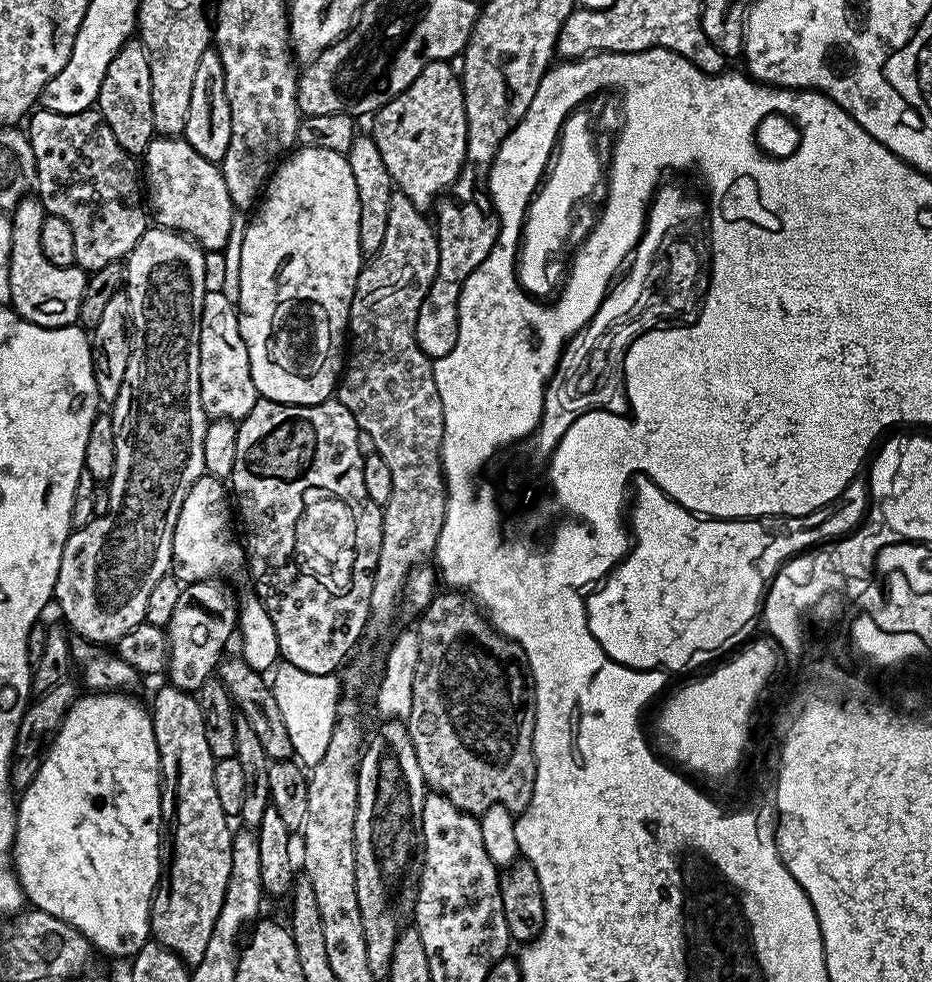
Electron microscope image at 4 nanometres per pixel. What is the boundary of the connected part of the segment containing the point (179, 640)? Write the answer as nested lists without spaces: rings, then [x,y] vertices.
[[[215,579],[199,580],[196,584],[182,587],[174,610],[174,618],[170,618],[166,635],[168,637],[168,662],[166,676],[169,676],[171,687],[180,688],[184,692],[199,693],[200,687],[207,680],[213,679],[214,673],[225,655],[224,647],[228,639],[234,636],[238,624],[238,608],[228,597],[228,592]]]

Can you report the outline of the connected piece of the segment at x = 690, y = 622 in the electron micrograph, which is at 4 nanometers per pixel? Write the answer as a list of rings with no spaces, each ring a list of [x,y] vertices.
[[[640,470],[633,474],[630,485],[632,493],[632,503],[628,516],[630,527],[631,546],[624,559],[613,568],[604,578],[600,587],[593,589],[585,599],[587,610],[587,626],[591,634],[602,646],[602,650],[619,664],[625,664],[627,668],[639,668],[647,670],[649,668],[659,668],[665,673],[678,672],[686,673],[686,665],[696,664],[696,660],[708,660],[712,652],[720,652],[720,648],[728,648],[728,644],[736,644],[736,640],[744,640],[744,636],[752,636],[752,628],[760,624],[760,632],[768,632],[768,620],[766,620],[766,610],[768,610],[768,594],[770,594],[770,580],[774,578],[774,573],[780,565],[795,556],[792,551],[792,540],[784,540],[781,530],[774,530],[767,517],[749,517],[745,514],[725,514],[716,515],[715,510],[702,510],[698,504],[686,506],[684,500],[680,500],[672,491],[668,491],[665,484],[660,484],[660,479],[652,476],[651,471]]]

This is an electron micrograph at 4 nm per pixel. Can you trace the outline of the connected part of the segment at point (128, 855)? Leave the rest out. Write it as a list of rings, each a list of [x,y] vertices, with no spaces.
[[[117,690],[111,694],[92,692],[81,695],[64,715],[58,734],[52,737],[52,745],[48,753],[40,761],[40,769],[34,782],[23,789],[16,809],[16,841],[12,844],[12,866],[16,869],[16,877],[25,897],[38,906],[39,911],[54,914],[62,918],[62,922],[72,923],[81,934],[88,939],[93,949],[105,952],[108,956],[135,956],[137,950],[149,943],[152,935],[152,899],[156,887],[160,884],[162,871],[162,857],[160,855],[160,833],[162,831],[162,817],[160,815],[160,798],[162,795],[162,773],[160,770],[160,755],[158,742],[154,738],[152,713],[135,700],[135,695],[125,694]]]

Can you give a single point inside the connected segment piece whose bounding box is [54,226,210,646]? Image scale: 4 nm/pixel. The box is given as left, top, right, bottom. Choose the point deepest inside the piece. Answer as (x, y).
(109, 568)

